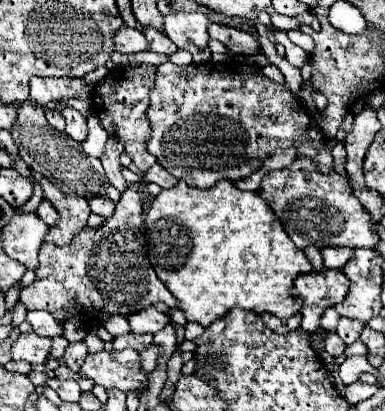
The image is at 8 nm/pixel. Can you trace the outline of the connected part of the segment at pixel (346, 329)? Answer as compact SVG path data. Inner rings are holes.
M340 318L340 324L338 324L336 332L338 332L338 336L340 336L346 344L350 344L350 342L354 342L354 340L360 338L360 330L362 330L362 328L364 328L364 324L358 322L358 320Z

